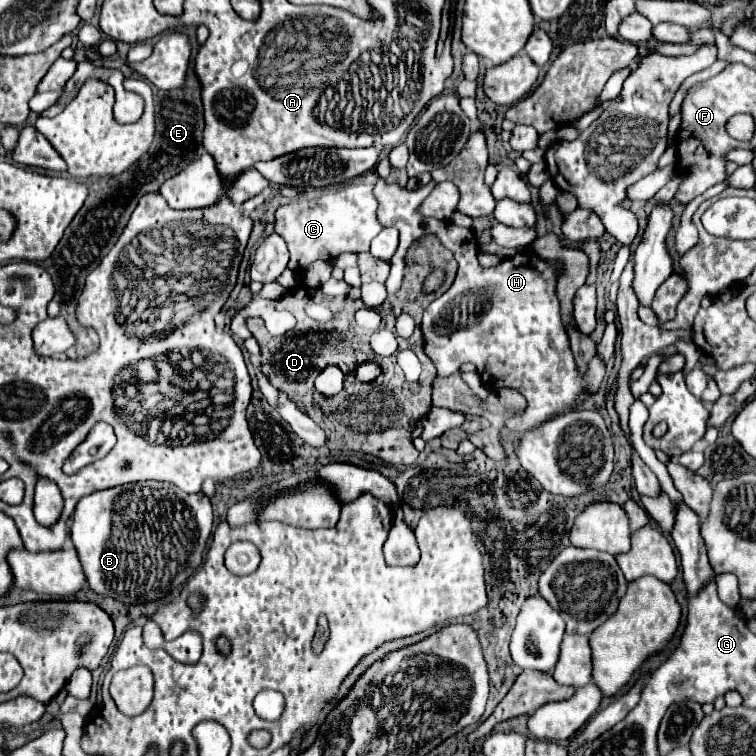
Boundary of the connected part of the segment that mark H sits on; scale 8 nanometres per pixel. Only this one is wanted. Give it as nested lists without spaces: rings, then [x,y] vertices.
[[[379,179],[375,185],[381,225],[399,229],[399,249],[397,255],[391,259],[385,287],[391,295],[401,287],[406,267],[405,255],[401,255],[401,251],[407,251],[423,235],[437,235],[441,245],[449,249],[459,263],[459,277],[455,277],[455,283],[449,291],[445,291],[425,309],[421,323],[425,355],[435,363],[441,377],[457,373],[461,363],[473,363],[483,385],[489,391],[519,391],[525,397],[527,406],[521,416],[514,416],[505,426],[523,434],[537,423],[549,419],[553,413],[567,411],[581,392],[588,391],[590,396],[597,392],[605,377],[606,365],[599,361],[599,357],[592,359],[590,387],[587,387],[587,381],[583,381],[577,373],[555,293],[557,263],[545,261],[535,253],[529,255],[521,252],[505,259],[495,269],[483,269],[477,261],[479,245],[471,229],[457,227],[451,221],[423,217],[419,213],[419,205],[433,191],[433,187],[435,181],[415,191],[399,185],[389,185],[383,179]]]

